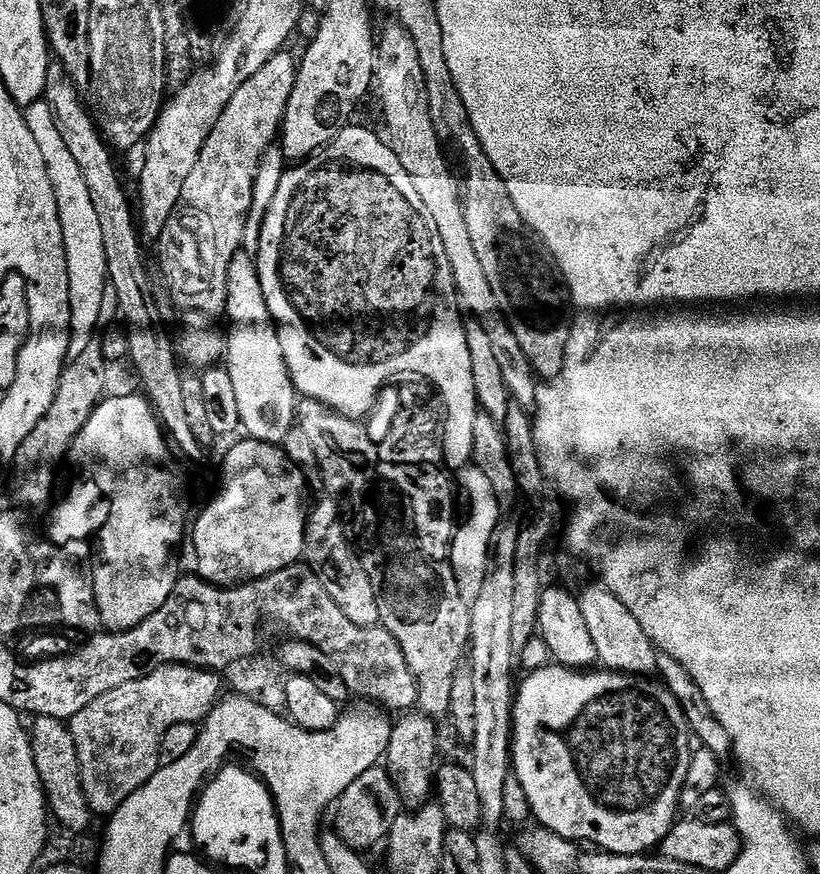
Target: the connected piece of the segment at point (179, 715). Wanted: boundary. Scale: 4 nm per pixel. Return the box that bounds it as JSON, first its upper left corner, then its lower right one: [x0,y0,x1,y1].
[70,664,222,818]

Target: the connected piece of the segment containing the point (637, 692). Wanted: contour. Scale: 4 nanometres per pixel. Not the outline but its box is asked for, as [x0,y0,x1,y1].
[511,666,694,856]

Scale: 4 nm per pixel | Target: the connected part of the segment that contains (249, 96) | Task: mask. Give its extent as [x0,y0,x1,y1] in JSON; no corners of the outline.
[154,50,298,318]

